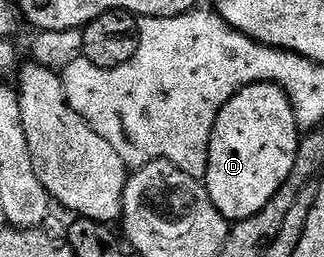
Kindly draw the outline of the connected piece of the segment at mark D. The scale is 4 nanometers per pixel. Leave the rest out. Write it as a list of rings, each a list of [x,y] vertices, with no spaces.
[[[266,81],[247,85],[217,115],[209,143],[205,184],[213,207],[227,222],[244,221],[257,215],[289,179],[301,140],[295,109],[280,85]]]

